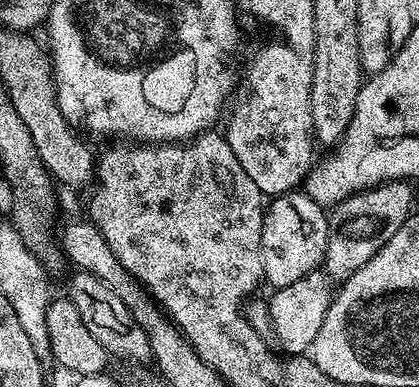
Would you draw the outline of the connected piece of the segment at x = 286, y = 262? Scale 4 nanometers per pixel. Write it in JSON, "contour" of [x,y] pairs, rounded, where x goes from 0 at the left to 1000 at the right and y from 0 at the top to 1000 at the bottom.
{"contour":[[[704,491],[680,496],[675,506],[652,509],[632,530],[625,563],[625,602],[621,605],[621,636],[625,638],[625,708],[632,731],[647,747],[697,739],[697,729],[716,729],[737,703],[761,700],[771,690],[778,667],[778,628],[783,625],[783,594],[788,574],[771,530],[759,527],[728,494]]]}

